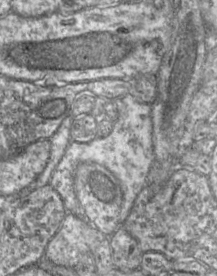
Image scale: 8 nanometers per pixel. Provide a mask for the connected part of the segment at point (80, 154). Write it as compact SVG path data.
M125 95L113 101L118 110L118 118L113 124L111 133L106 137L97 136L88 143L71 141L57 164L49 184L62 198L67 212L85 217L85 211L81 207L74 189L75 170L79 164L84 162L104 166L118 179L121 186L123 200L119 220L122 225L138 194L147 185L148 173L155 157L152 142L151 105L138 101L131 95Z

